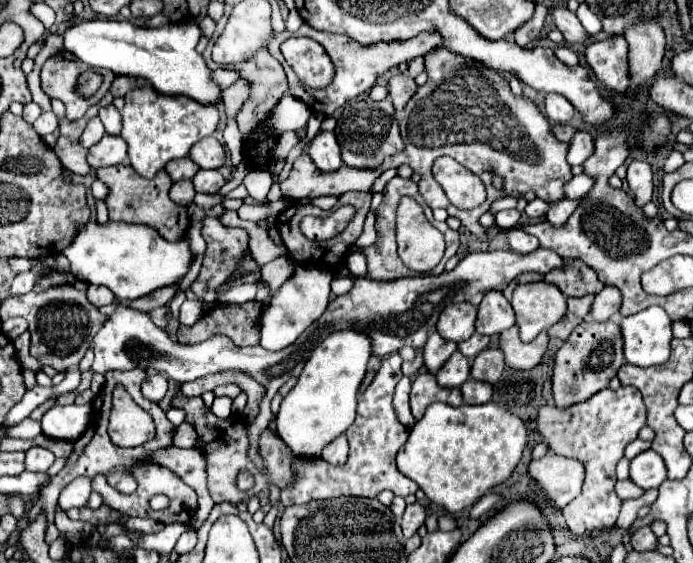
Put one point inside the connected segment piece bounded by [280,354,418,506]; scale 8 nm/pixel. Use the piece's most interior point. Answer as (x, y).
(374, 438)

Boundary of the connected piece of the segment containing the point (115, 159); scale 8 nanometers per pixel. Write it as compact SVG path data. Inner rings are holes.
M104 136L94 148L88 150L88 164L96 170L102 166L122 164L126 160L126 142L122 136Z

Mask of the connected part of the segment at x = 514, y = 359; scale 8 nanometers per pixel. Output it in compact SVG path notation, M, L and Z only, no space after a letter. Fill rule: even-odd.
M512 326L500 334L500 350L504 352L506 364L514 370L530 370L534 368L548 346L548 334L540 332L532 342L522 342L518 334L518 326Z

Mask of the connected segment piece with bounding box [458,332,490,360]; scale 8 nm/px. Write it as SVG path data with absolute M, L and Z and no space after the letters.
M474 332L468 340L464 340L464 342L460 342L458 344L458 350L466 356L466 358L474 358L476 354L480 354L486 346L488 346L488 342L490 342L490 338L488 336L482 336L482 334L478 334L478 332Z

